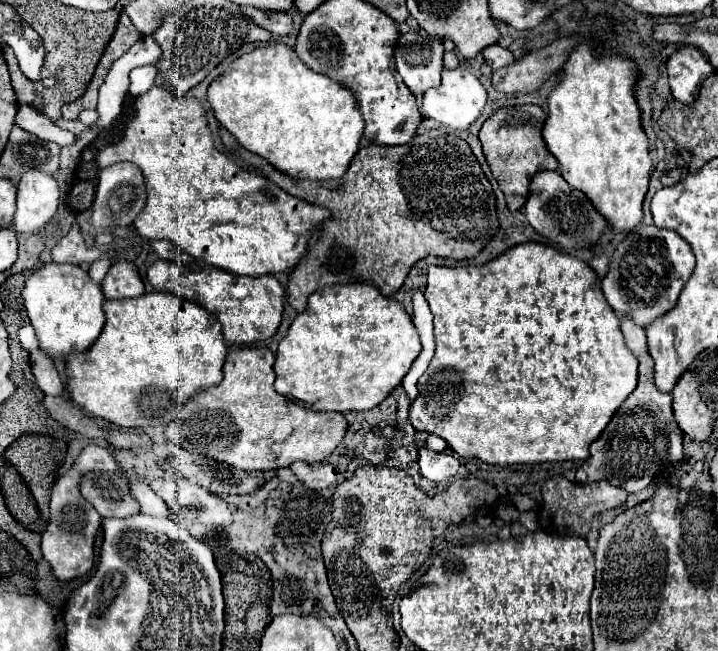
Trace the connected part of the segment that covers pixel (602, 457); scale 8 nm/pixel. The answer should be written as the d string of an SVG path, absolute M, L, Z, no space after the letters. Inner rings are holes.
M625 317L621 321L621 331L627 347L639 359L639 385L617 409L601 437L591 443L591 457L577 469L575 479L581 485L605 479L627 493L635 493L645 489L665 463L683 459L683 431L673 417L671 393L661 393L653 383L653 359L647 349L645 329L631 317Z

